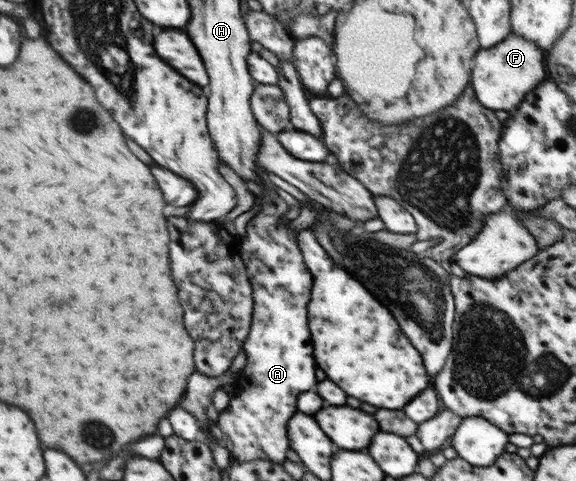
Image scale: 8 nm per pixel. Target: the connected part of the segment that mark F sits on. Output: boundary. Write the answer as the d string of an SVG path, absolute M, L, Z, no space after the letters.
M512 33L501 43L478 52L479 60L475 60L475 92L478 100L493 110L516 110L526 97L535 91L545 80L543 68L543 52L535 42Z

